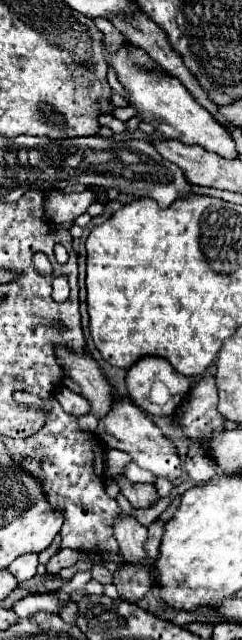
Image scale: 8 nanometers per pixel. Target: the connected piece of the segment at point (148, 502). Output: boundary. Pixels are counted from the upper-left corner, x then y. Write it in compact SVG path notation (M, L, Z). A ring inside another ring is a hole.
M119 474L115 480L119 482L121 492L131 502L131 506L149 508L149 506L155 506L159 502L159 494L157 494L157 488L153 484L131 484L123 474Z

